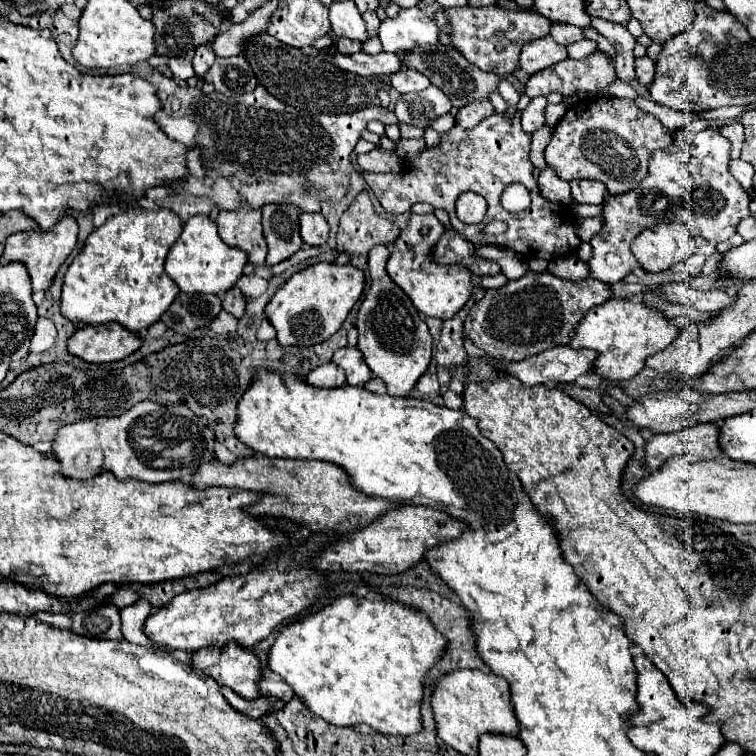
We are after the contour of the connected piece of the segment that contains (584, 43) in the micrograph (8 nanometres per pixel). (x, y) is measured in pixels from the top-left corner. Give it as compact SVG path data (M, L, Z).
M581 40L581 42L575 42L567 46L567 54L571 58L585 58L585 56L589 56L595 50L597 50L597 44L589 42L589 40Z

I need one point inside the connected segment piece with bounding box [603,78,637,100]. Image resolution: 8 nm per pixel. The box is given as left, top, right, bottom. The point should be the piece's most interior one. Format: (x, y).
(620, 89)

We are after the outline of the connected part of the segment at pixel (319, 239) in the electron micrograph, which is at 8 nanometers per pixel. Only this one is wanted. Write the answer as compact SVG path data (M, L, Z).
M303 212L301 218L301 238L305 244L311 244L311 246L321 246L327 242L327 236L329 236L329 226L325 222L325 218L321 218L321 214L309 214L309 212Z

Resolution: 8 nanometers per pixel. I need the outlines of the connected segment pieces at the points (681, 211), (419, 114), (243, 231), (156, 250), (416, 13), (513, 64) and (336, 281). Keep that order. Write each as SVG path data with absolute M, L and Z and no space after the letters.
M677 130L673 146L651 156L649 176L639 188L621 196L609 196L603 202L605 226L591 240L591 278L609 284L621 282L637 266L637 260L629 250L631 240L651 224L681 222L693 236L713 242L727 242L729 236L735 234L739 220L749 216L751 202L747 192L729 172L729 150L731 142L719 132L703 130L693 136L687 130Z
M429 86L423 92L403 94L397 100L393 112L397 120L403 124L427 128L435 118L447 114L449 110L451 110L449 98L437 86Z
M241 206L237 210L221 210L217 216L219 236L225 244L237 246L247 252L249 262L255 266L265 264L267 244L261 232L261 210L251 206Z
M123 206L119 214L107 218L103 226L89 234L85 246L69 264L63 280L61 314L83 324L115 320L131 332L155 324L179 294L177 282L165 274L163 264L181 230L179 214L169 208L145 210L141 206Z
M405 8L397 18L383 20L379 28L379 40L385 52L399 52L403 48L415 48L439 42L439 26L421 8Z
M499 6L451 8L447 16L449 16L449 24L453 26L453 34L451 34L453 46L469 62L477 64L481 70L495 72L499 76L513 74L519 68L517 58L523 44L547 36L551 28L551 22L537 12L509 12Z
M317 262L293 274L265 306L265 316L277 330L281 346L313 346L327 340L345 322L351 308L361 298L365 274L351 264Z

